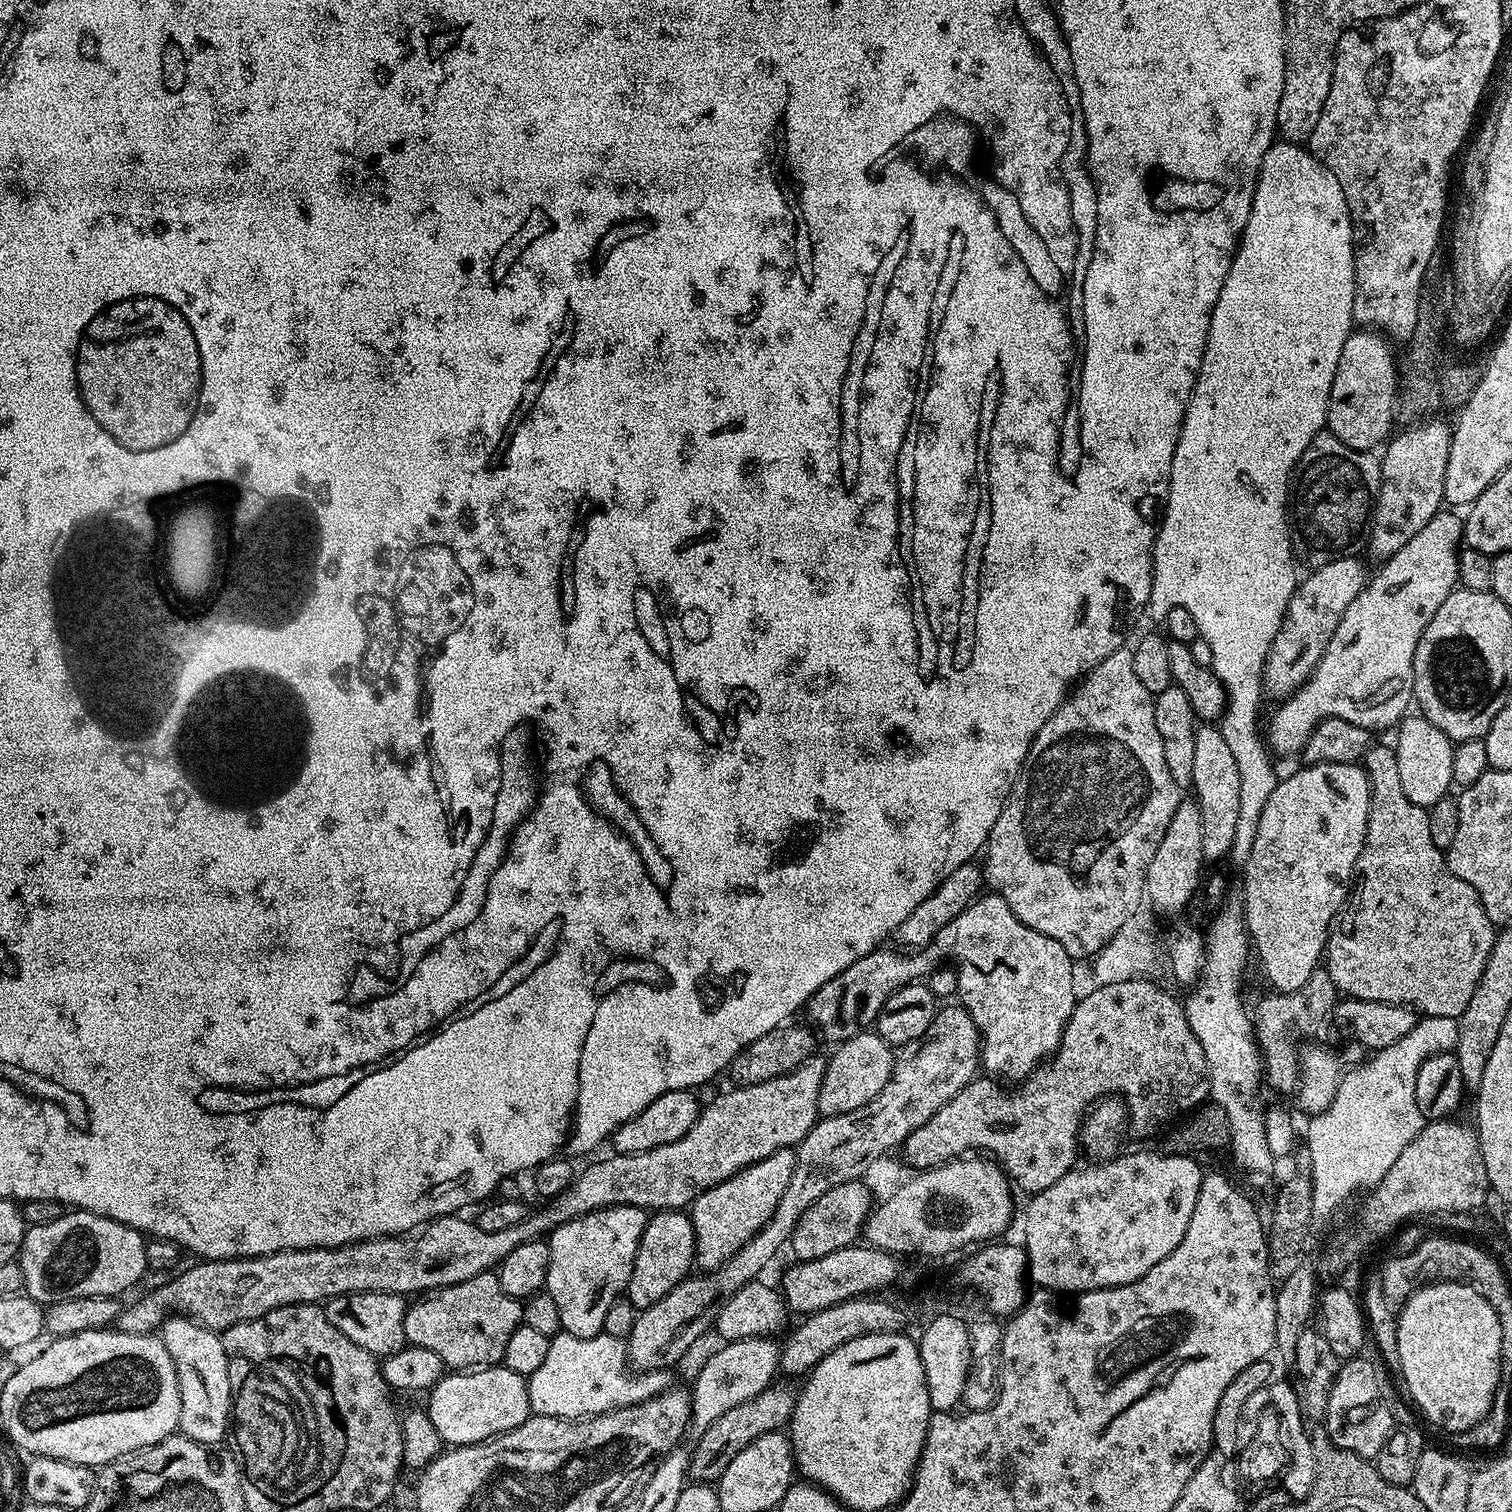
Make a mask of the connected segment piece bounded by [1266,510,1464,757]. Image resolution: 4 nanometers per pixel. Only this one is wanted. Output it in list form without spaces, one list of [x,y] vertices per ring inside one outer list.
[[[1447,510],[1438,511],[1434,514],[1434,518],[1430,518],[1430,522],[1426,522],[1426,526],[1422,526],[1422,530],[1418,530],[1418,534],[1414,534],[1414,538],[1410,538],[1410,542],[1406,542],[1406,546],[1402,546],[1402,550],[1398,550],[1389,560],[1385,560],[1379,565],[1380,569],[1377,570],[1376,577],[1373,580],[1371,577],[1365,583],[1364,589],[1358,594],[1358,598],[1354,598],[1354,602],[1350,602],[1346,614],[1342,614],[1342,622],[1338,622],[1338,630],[1334,630],[1334,638],[1330,638],[1330,642],[1322,654],[1318,666],[1312,671],[1312,675],[1305,680],[1304,686],[1297,688],[1291,696],[1281,699],[1279,701],[1280,708],[1273,710],[1272,717],[1268,720],[1266,744],[1277,757],[1279,757],[1278,755],[1292,756],[1295,752],[1296,755],[1303,753],[1304,744],[1310,738],[1310,734],[1329,716],[1337,716],[1346,722],[1354,722],[1354,726],[1362,726],[1369,730],[1377,730],[1376,728],[1389,728],[1389,730],[1392,730],[1399,725],[1409,711],[1408,703],[1411,705],[1414,700],[1412,695],[1414,690],[1414,662],[1412,659],[1414,658],[1414,650],[1418,650],[1418,638],[1422,638],[1430,618],[1434,618],[1434,614],[1438,614],[1438,606],[1442,606],[1442,602],[1446,602],[1446,598],[1457,587],[1458,553],[1462,547],[1463,535],[1464,526],[1459,515],[1456,517],[1454,513],[1447,512]]]

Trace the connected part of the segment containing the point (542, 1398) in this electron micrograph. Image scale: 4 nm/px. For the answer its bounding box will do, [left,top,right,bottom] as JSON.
[527,1330,672,1420]

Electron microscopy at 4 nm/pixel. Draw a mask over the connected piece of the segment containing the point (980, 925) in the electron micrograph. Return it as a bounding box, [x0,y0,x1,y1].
[806,894,1078,1082]

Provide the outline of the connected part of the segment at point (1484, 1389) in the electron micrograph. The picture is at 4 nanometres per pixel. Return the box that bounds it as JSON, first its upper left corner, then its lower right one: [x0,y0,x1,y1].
[1396,1280,1502,1434]

